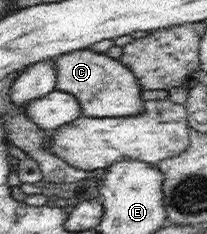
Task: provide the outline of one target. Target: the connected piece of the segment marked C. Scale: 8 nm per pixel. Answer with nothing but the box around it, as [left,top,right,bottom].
[54,47,144,118]

